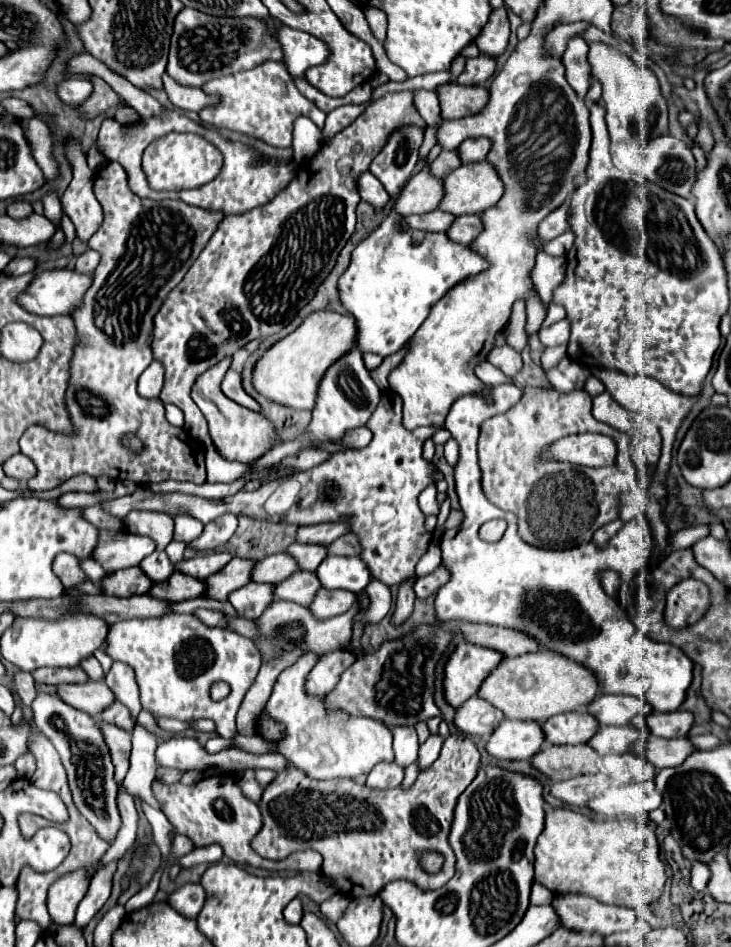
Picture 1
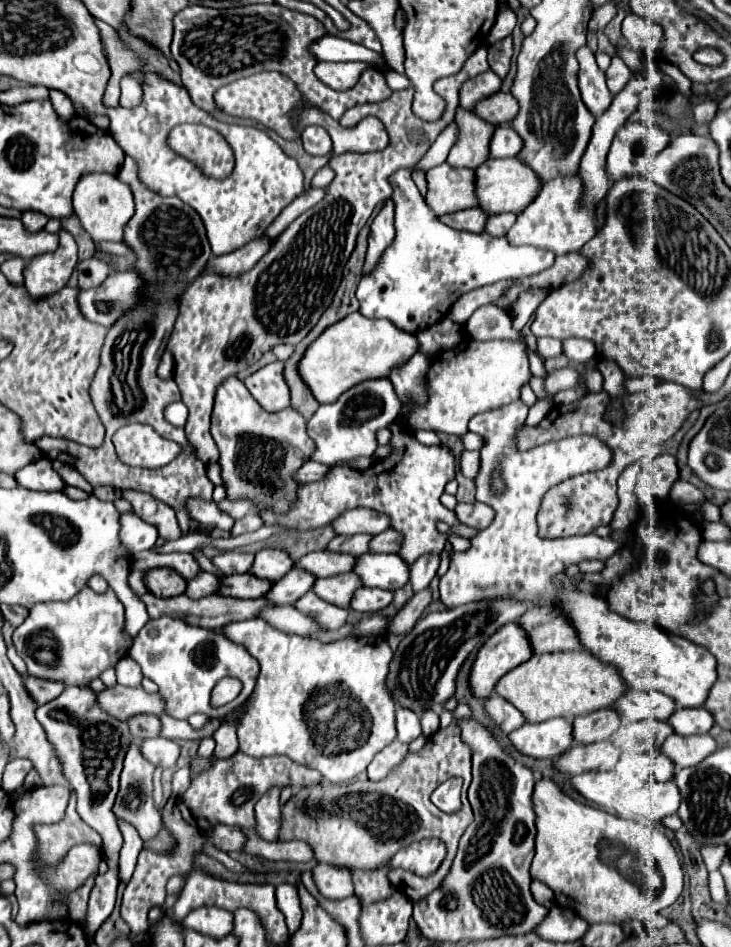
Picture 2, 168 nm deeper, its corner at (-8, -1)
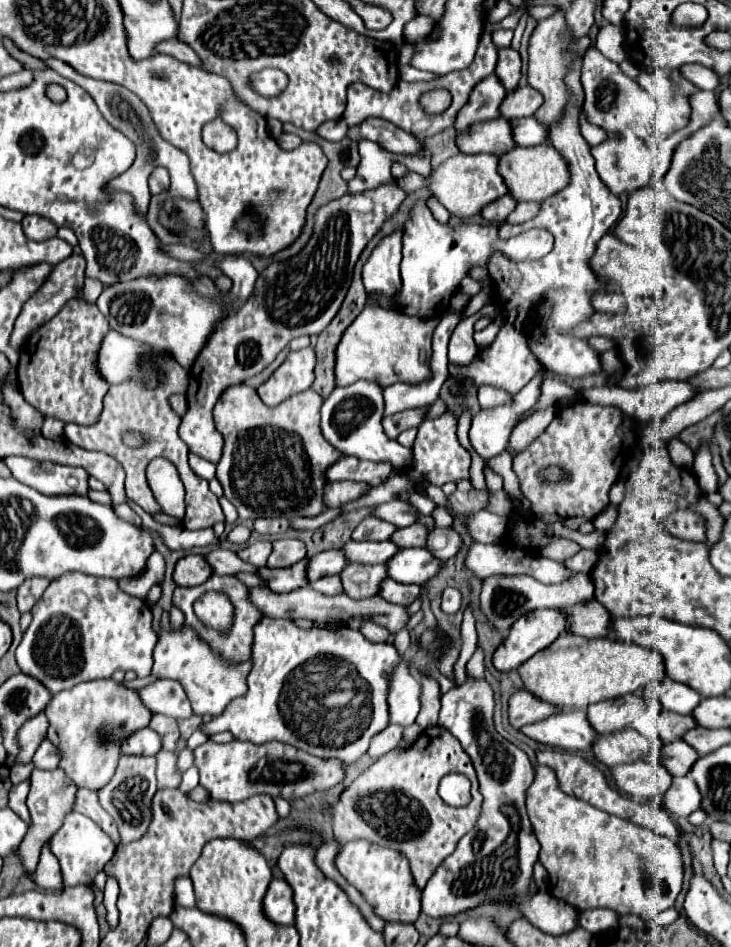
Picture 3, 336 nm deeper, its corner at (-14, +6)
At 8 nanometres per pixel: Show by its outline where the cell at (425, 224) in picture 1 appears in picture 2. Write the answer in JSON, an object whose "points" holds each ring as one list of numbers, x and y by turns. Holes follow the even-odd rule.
{"points":[[475,206,475,208,459,210,453,214,445,214,445,216,441,216,441,222,445,222,451,228,457,228,457,230,483,232,487,218,489,218,489,214,485,210,481,210,479,206]]}

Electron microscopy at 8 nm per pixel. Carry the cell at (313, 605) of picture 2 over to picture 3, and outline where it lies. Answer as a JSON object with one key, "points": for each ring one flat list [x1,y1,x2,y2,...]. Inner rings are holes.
{"points":[[339,575,323,577,323,579,315,581,311,587,313,587,315,591,323,593,323,595,329,595,329,597,333,597,333,595,339,595,339,593,341,593,341,587,339,587]]}

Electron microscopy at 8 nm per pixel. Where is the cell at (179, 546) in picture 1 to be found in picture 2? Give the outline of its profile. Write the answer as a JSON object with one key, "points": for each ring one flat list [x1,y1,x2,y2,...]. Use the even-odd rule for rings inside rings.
{"points":[[201,572,197,578,189,580,187,582,187,596,197,600,197,598,205,598,205,596,211,596,211,594,217,594,219,590,219,578,209,574,209,572]]}

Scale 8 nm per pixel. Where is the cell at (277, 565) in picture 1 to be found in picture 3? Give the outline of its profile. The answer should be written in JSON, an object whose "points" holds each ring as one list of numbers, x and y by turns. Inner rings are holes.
{"points":[[349,541,343,545,341,551,347,555,349,563,375,565,375,563,385,563,397,551,397,547,391,541,381,541,381,543]]}

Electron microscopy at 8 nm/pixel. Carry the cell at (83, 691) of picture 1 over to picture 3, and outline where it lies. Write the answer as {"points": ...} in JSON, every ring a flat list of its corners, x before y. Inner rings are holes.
{"points":[[159,679,143,689,137,691,141,703,151,713,169,715,173,719,187,719,193,715,189,699,181,687,181,683,175,683,171,679]]}

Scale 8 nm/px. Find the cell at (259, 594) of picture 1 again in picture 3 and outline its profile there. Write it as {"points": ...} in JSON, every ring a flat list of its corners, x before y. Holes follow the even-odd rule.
{"points":[[331,549,331,551,323,551,323,553,315,555,315,557,311,557,309,563,307,563,307,571,305,573,307,573,309,583,315,583,321,577,341,573,345,565,347,565,347,559,345,559,343,551]]}

